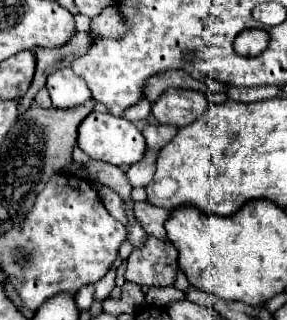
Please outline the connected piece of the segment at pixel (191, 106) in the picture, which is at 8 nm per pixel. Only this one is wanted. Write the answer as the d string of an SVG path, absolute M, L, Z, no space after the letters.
M169 88L157 98L151 110L157 122L161 124L187 126L193 120L197 120L203 114L203 110L207 110L207 106L209 106L209 100L203 92Z

